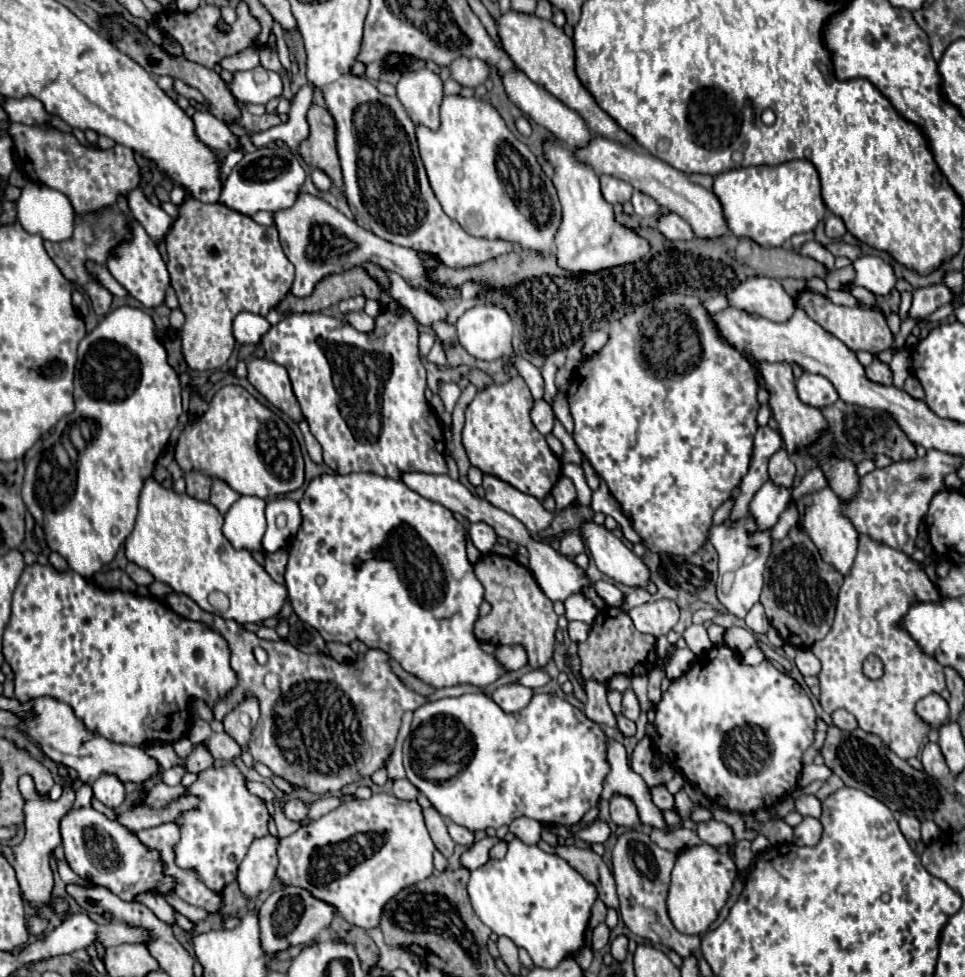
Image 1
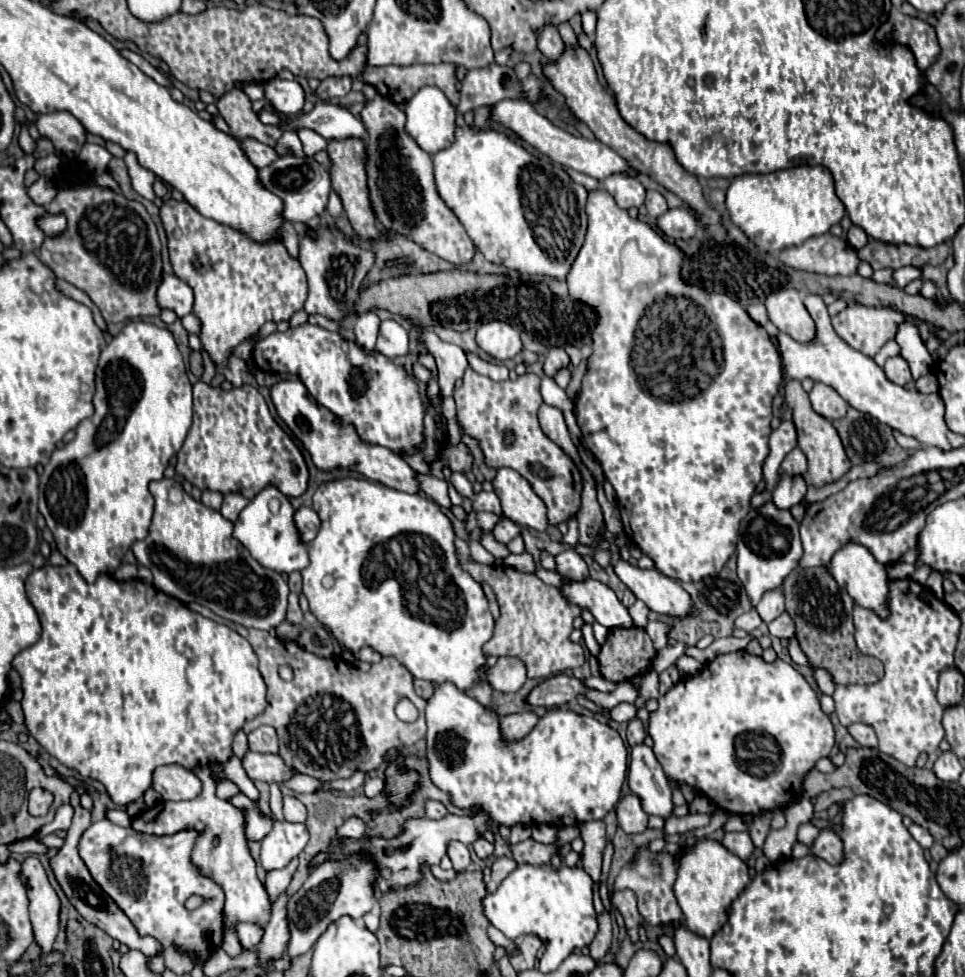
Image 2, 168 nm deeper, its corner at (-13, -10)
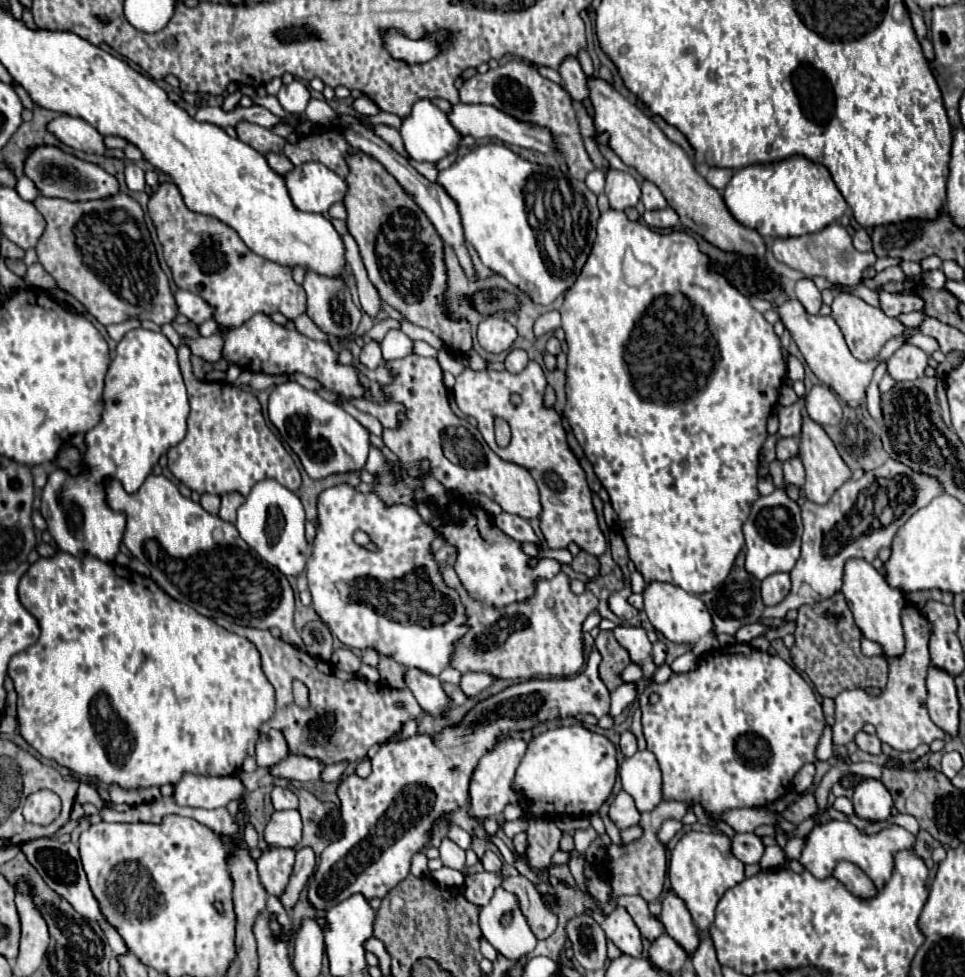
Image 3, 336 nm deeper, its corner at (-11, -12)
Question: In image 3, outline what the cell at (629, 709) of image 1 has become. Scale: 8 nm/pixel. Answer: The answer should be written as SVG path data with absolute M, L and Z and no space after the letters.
M622 732L622 736L620 736L620 750L622 750L622 754L626 756L626 758L630 758L636 750L638 750L638 746L636 746L636 736L632 734L632 732Z

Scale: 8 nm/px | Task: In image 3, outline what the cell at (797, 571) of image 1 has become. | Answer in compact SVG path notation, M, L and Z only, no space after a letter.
M838 592L836 596L800 606L798 608L798 628L794 632L796 642L790 648L790 656L796 668L800 668L816 686L822 698L836 698L848 688L884 688L888 680L888 664L882 656L864 656L860 652L862 632L856 628L852 612Z

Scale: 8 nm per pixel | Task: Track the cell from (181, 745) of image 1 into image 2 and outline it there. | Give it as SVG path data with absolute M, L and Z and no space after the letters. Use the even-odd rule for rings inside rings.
M196 766L194 774L202 780L202 792L194 800L186 802L158 802L132 820L136 832L150 836L172 836L184 830L194 830L196 844L192 850L192 864L202 876L216 882L224 892L224 924L232 922L256 922L266 926L270 920L270 902L262 882L256 876L256 862L250 856L248 842L242 834L242 812L230 802L216 798L216 782L210 776L210 766ZM214 836L220 836L220 844L214 846Z

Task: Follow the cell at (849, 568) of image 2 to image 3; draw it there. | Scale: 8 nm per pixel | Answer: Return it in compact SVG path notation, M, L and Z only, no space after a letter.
M854 558L848 560L846 568L844 568L844 586L842 586L842 594L854 614L854 620L858 624L858 628L862 630L862 636L880 644L882 648L882 656L884 658L898 658L904 652L904 630L902 630L902 608L906 606L904 600L904 592L888 588L888 582L884 580L884 576L866 560Z

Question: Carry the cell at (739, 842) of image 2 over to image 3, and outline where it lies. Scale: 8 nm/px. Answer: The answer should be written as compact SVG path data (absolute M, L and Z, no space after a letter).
M736 834L732 838L732 852L744 864L758 864L764 854L764 844L756 834Z

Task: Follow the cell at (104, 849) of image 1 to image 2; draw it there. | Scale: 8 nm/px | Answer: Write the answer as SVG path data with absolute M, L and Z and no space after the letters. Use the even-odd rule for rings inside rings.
M108 818L92 822L78 844L80 858L88 866L92 878L100 884L100 888L124 910L124 914L132 920L140 934L156 936L164 948L176 944L182 952L194 952L200 960L206 960L214 948L222 942L222 890L218 884L210 882L198 874L198 868L190 862L190 854L194 848L194 832L174 834L170 838L154 838L148 834L138 834L134 828L122 828L112 824ZM188 896L202 896L204 904L196 910L186 910L184 902Z

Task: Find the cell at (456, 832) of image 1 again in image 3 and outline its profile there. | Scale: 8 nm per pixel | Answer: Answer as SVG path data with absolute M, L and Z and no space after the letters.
M486 852L480 860L482 860L486 872L494 872L494 874L502 876L502 860L494 852Z

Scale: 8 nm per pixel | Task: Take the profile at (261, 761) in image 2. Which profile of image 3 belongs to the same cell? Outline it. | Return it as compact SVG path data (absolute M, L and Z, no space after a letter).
M288 756L286 760L278 762L276 766L270 768L270 772L278 778L286 778L286 780L300 780L300 782L308 782L308 780L318 780L320 774L324 770L324 762L320 762L318 758L308 758L308 756Z

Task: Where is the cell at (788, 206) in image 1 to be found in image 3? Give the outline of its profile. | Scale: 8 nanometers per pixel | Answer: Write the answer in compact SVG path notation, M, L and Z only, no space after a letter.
M800 154L772 164L752 164L736 170L724 190L724 202L740 224L758 230L764 238L790 238L820 232L828 224L840 220L848 208L828 168Z

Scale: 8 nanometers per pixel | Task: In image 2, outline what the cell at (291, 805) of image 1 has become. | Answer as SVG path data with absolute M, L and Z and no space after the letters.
M284 796L284 818L288 822L294 824L304 824L306 822L306 806L302 806L302 802L298 802L292 796Z

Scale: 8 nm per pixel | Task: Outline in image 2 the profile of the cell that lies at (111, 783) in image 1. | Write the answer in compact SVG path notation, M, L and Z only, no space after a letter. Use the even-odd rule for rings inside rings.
M46 564L44 568L34 570L26 580L26 594L32 602L32 606L38 612L42 634L36 644L16 654L12 666L18 670L22 678L22 710L26 718L28 732L50 752L50 756L58 758L68 768L80 772L82 776L90 776L100 780L106 786L108 796L116 806L128 806L144 796L144 792L152 784L152 772L156 766L162 764L180 764L188 770L192 770L198 764L208 762L226 762L232 754L232 738L242 728L242 724L266 708L266 684L258 672L258 658L252 650L252 646L234 630L230 630L224 624L216 624L210 618L204 618L198 612L192 612L176 598L170 598L168 594L162 594L154 586L146 586L146 582L138 582L138 578L128 582L116 582L108 574L98 576L94 584L88 584L80 572L68 564L68 566L52 566ZM156 616L162 618L160 624L156 624Z

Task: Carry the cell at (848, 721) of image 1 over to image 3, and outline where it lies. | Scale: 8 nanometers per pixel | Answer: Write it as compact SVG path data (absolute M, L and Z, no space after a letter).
M858 732L854 740L856 740L856 744L858 744L858 748L860 748L862 752L868 752L868 754L882 754L878 736L870 736L870 734L866 734L866 732Z

